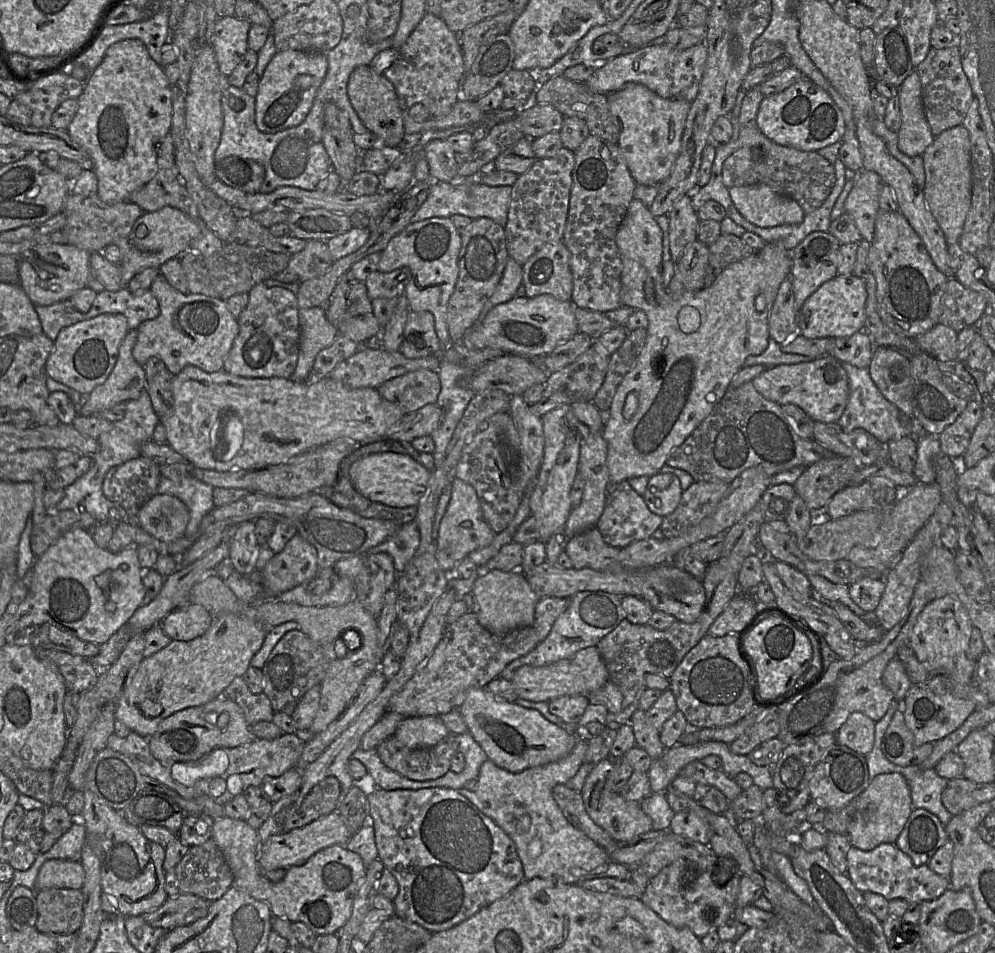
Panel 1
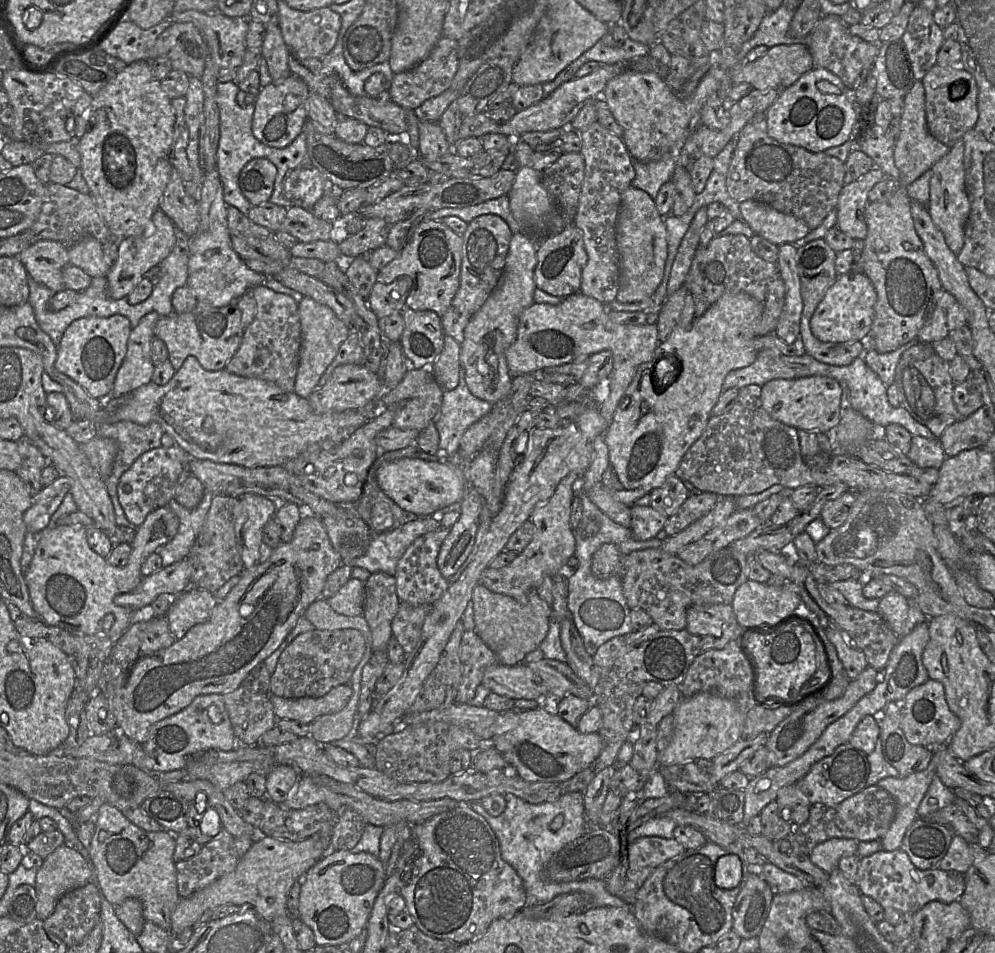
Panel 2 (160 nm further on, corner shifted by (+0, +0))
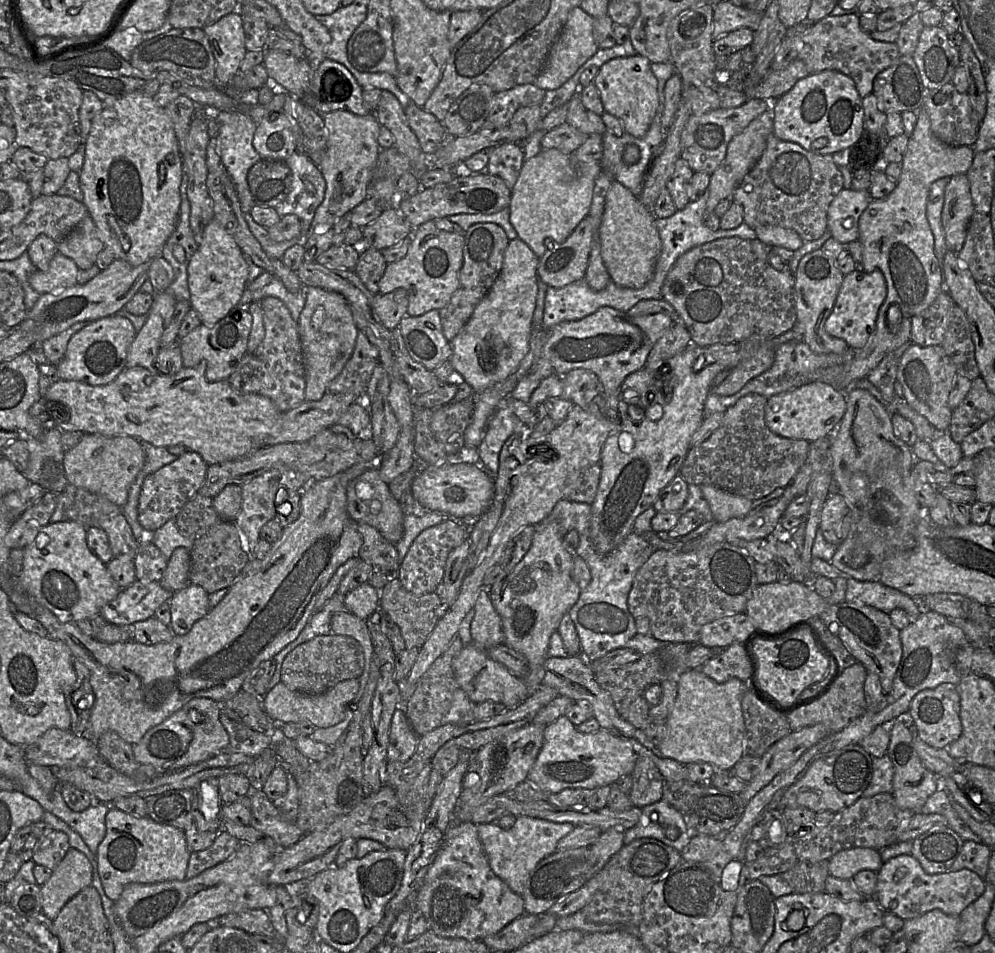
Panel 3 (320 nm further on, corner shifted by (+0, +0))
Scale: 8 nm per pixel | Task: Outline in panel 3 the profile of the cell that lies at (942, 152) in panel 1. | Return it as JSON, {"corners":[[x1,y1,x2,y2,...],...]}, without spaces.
{"corners":[[966,174,955,175,946,185,941,213,945,241,953,253,959,253,963,247,972,214,973,202,968,178]]}

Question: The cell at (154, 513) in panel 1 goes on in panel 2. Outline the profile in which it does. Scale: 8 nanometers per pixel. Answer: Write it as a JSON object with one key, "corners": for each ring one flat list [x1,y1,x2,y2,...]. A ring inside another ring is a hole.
{"corners":[[168,506,150,512,136,528,128,563,124,567,116,567,90,548,84,526,50,525,38,536,33,558,25,573,38,618,49,626,63,628,74,635,105,634,116,642,143,612,117,606,114,597,138,587,143,578,142,564,149,555,174,538,178,527,179,519],[108,614,114,616,114,622,110,628,105,628,103,620]]}

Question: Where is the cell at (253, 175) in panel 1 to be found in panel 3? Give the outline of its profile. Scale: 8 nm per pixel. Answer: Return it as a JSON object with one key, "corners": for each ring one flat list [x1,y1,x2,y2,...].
{"corners":[[262,158,250,168,247,182,255,205,275,208,291,190,292,173,285,162]]}

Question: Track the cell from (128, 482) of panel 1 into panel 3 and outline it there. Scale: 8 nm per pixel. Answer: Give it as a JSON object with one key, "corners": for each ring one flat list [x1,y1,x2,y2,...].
{"corners":[[187,450,170,464,148,475,142,484,138,501,138,521,146,533,153,533,174,519,188,501,198,494,206,477,208,464,196,452]]}

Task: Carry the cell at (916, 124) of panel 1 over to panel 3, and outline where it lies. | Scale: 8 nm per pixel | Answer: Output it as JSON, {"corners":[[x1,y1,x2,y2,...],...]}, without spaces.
{"corners":[[924,108,916,113,917,122,908,138,907,150,900,164,901,174,896,187,887,197,872,200,859,218,859,241,862,245,862,269,866,273,880,270,886,281,887,295,878,310,876,328,864,347,855,349,855,356,848,362,819,371,817,381,825,382,835,389,846,391,874,369,889,352,911,341,912,318,922,313,945,290,941,263,934,254,934,236,927,220,926,209,929,190,933,182,944,177,966,174,972,165,974,150,970,146,953,147,941,142,931,131,929,116]]}

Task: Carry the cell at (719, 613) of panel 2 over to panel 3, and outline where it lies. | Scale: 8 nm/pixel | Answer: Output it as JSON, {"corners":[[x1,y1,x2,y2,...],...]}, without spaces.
{"corners":[[737,613,705,624,700,631,699,644,709,648,727,648,733,643,743,645,761,631,745,613]]}

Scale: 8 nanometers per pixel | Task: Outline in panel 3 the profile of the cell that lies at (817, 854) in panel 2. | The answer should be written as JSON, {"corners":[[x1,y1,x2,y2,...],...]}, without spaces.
{"corners":[[851,848,834,854,828,860,828,870,832,877,851,880,861,870,878,872,883,863,880,850]]}

